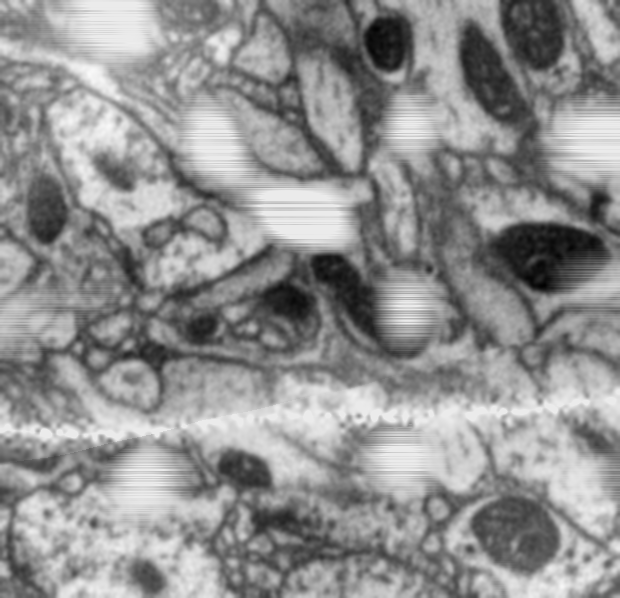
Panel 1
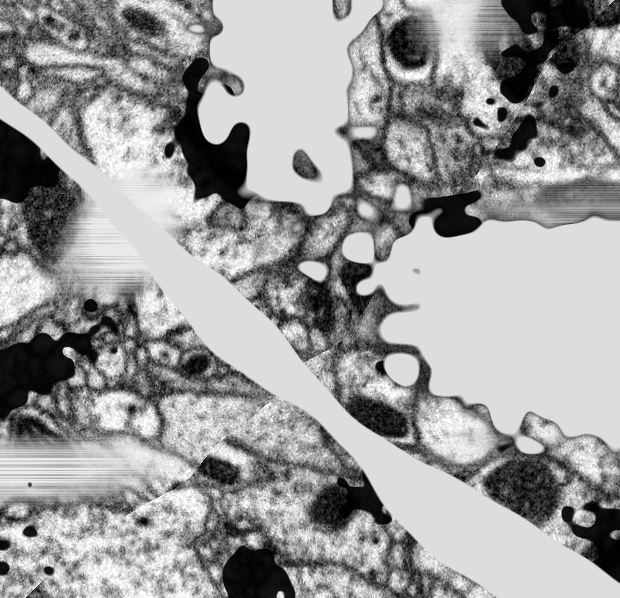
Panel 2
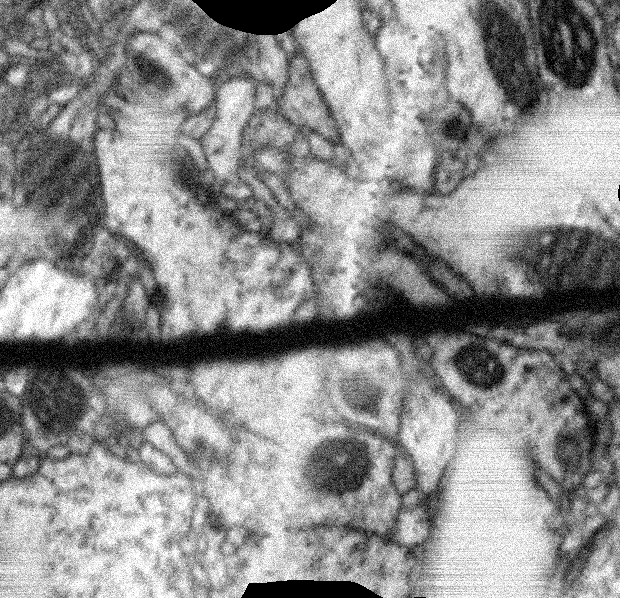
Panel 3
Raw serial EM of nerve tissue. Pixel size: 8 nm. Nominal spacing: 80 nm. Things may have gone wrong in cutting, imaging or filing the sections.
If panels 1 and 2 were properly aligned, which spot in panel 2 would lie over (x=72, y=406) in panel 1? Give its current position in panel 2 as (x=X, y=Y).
(x=74, y=428)

